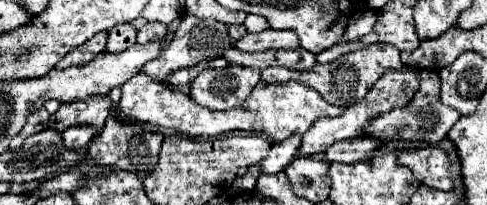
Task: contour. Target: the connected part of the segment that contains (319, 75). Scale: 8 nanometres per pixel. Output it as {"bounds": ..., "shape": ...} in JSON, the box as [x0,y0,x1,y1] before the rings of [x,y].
{"bounds":[261,45,403,107],"shape":[[[367,45],[361,51],[341,55],[339,59],[331,63],[317,63],[309,71],[291,71],[285,67],[269,67],[261,71],[261,81],[263,83],[283,83],[283,81],[297,81],[303,85],[313,87],[323,99],[327,99],[333,105],[349,107],[353,101],[359,101],[365,97],[365,93],[373,87],[373,83],[387,71],[387,69],[403,69],[403,63],[399,61],[399,49],[393,45]]]}

